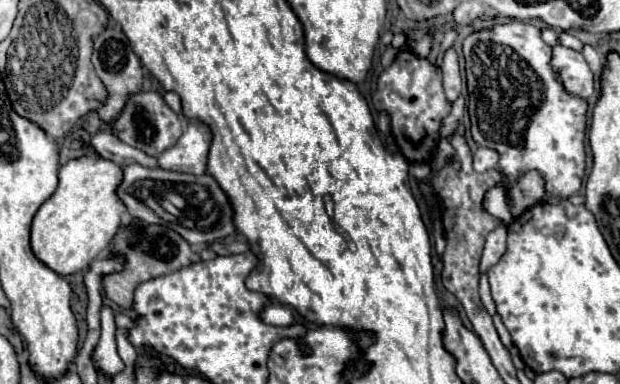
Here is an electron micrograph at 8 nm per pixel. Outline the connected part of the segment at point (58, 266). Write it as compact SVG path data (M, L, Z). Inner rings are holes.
M83 156L67 162L59 170L55 194L41 204L31 224L31 250L35 258L59 276L87 270L91 262L105 254L125 212L115 194L123 174L121 168L99 156Z

